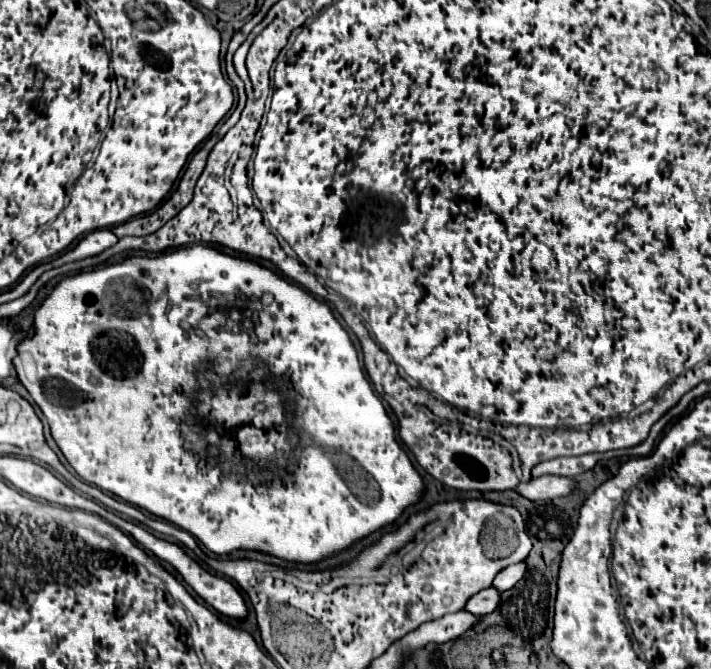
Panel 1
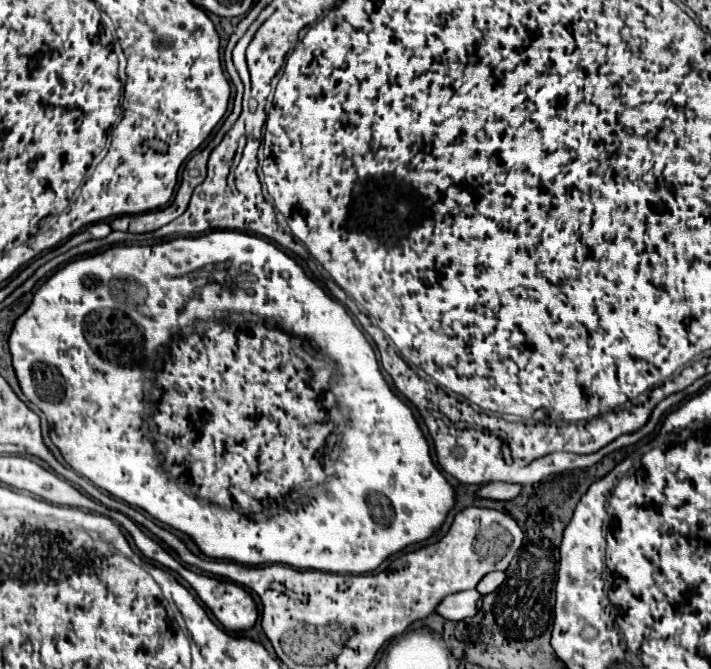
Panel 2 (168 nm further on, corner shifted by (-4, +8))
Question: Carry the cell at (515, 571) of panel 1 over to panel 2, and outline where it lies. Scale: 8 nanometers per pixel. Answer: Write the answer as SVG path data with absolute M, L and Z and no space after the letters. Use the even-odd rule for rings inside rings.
M490 572L488 576L484 576L484 578L478 582L476 590L480 592L480 596L486 596L486 594L494 592L494 590L502 584L502 580L504 580L504 572Z

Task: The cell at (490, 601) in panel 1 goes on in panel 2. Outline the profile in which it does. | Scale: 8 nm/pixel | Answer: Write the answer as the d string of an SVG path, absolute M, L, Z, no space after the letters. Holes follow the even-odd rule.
M476 590L456 592L452 596L446 596L442 604L436 608L436 612L452 622L460 622L466 618L472 618L482 606L482 596Z

